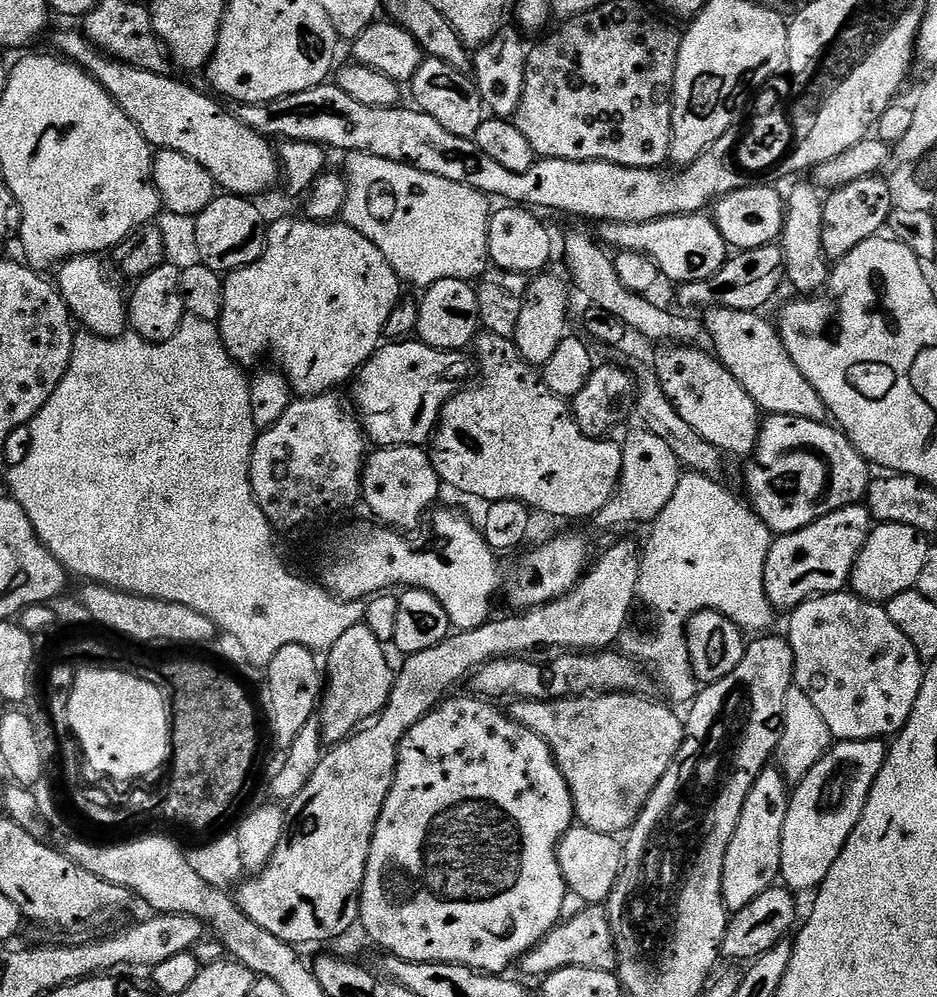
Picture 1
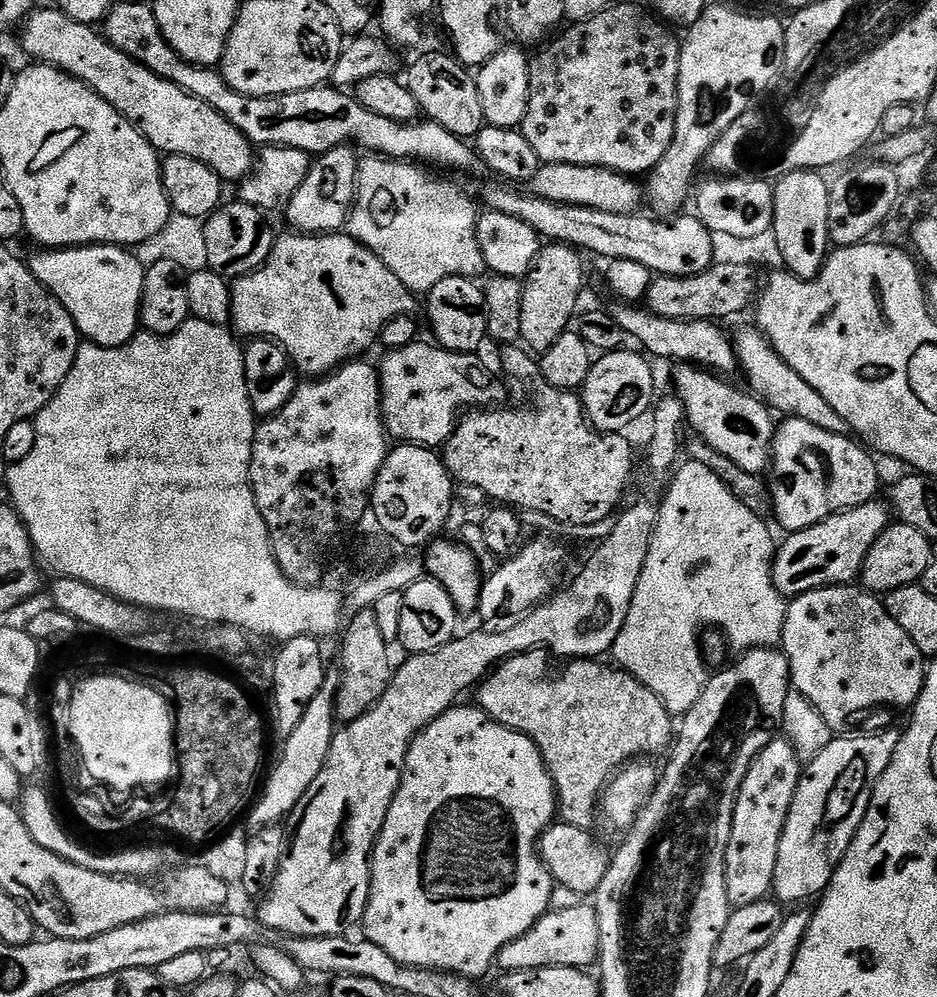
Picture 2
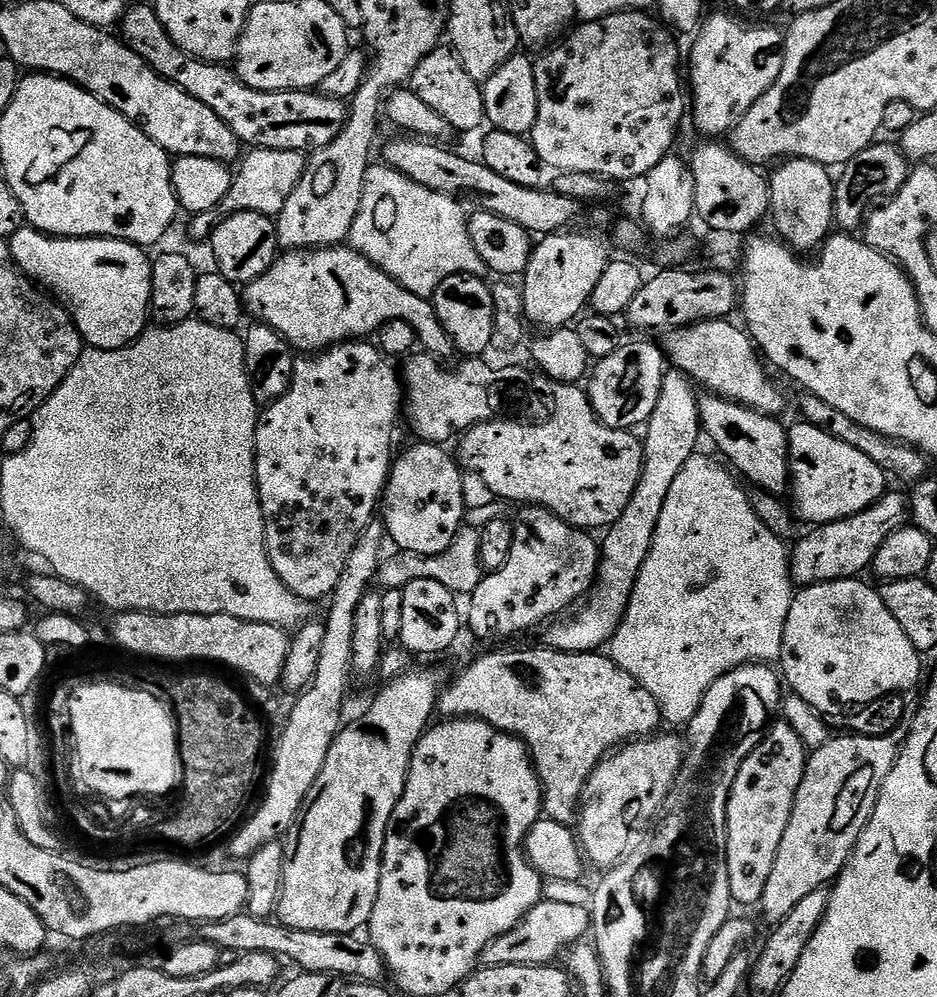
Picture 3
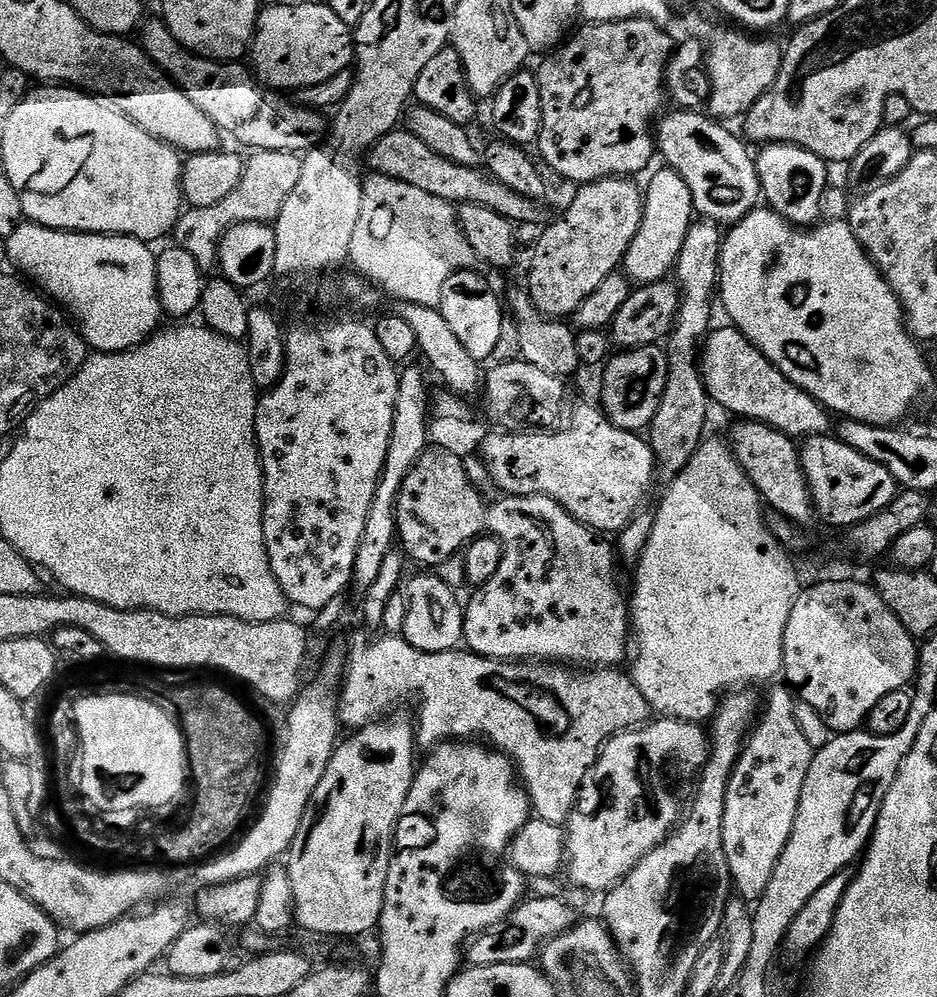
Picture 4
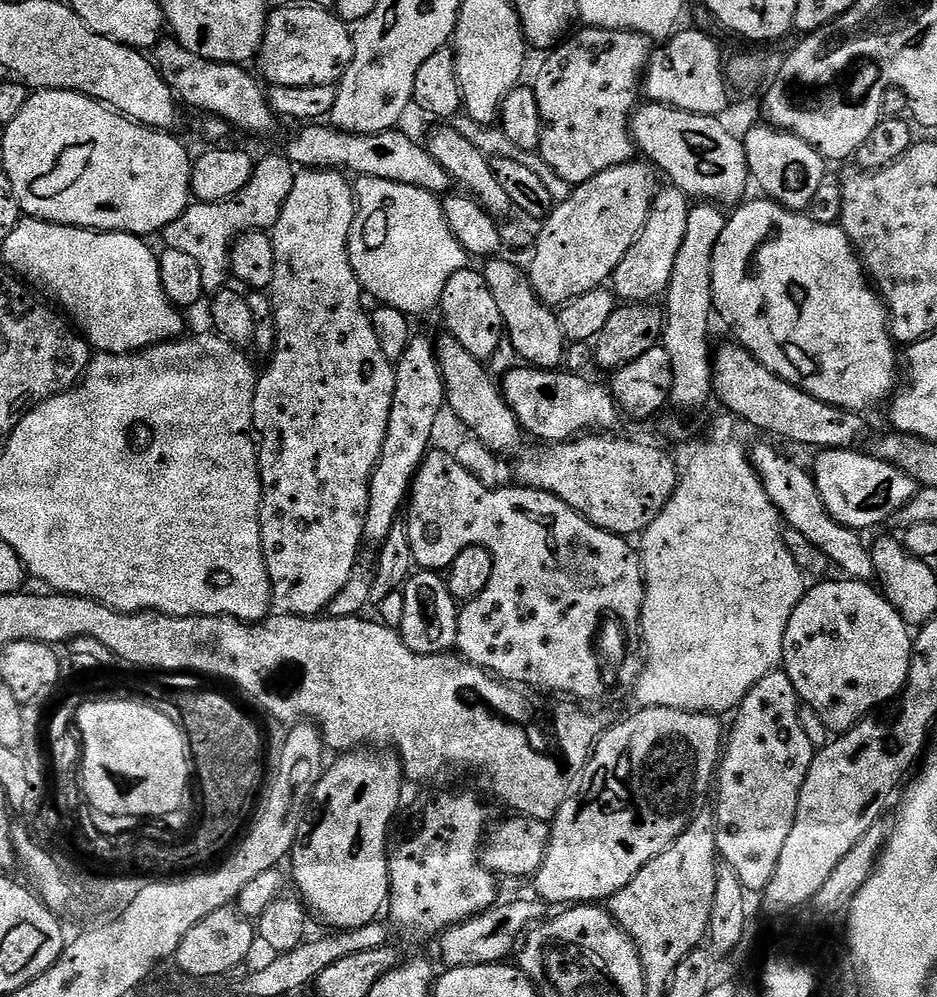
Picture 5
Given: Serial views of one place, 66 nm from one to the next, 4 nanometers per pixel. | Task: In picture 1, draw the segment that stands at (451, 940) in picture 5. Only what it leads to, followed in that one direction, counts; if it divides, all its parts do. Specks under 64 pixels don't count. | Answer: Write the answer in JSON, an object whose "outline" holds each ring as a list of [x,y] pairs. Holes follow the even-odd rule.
{"outline":[[[589,904],[569,920],[561,919],[555,928],[543,936],[526,955],[521,956],[518,968],[528,976],[543,978],[549,972],[570,966],[586,966],[594,970],[613,971],[616,968],[616,947],[610,930],[607,907]]]}

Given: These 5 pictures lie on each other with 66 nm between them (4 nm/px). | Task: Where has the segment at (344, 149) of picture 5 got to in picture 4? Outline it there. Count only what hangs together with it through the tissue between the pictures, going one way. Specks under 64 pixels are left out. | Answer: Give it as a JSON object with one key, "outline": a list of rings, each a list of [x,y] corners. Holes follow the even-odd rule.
{"outline":[[[393,130],[385,134],[374,147],[368,149],[367,160],[375,175],[397,180],[406,186],[414,186],[434,198],[442,198],[453,206],[477,204],[494,210],[494,214],[511,220],[516,226],[532,224],[540,216],[541,205],[537,201],[514,194],[510,186],[502,186],[502,182],[492,179],[483,171],[478,172],[477,167],[456,164],[452,160],[442,158],[442,154],[434,154],[434,150],[426,146],[426,142],[422,142],[407,130]]]}

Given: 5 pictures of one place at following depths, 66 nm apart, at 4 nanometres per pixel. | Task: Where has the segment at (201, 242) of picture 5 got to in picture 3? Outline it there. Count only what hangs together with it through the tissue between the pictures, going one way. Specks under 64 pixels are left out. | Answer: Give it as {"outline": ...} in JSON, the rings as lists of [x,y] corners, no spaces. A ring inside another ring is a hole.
{"outline":[[[253,148],[245,151],[238,164],[240,169],[238,167],[235,169],[230,190],[226,194],[226,198],[222,198],[218,211],[195,213],[189,219],[192,220],[188,224],[189,234],[196,240],[207,241],[222,217],[235,212],[253,212],[273,218],[279,217],[287,200],[290,199],[290,194],[294,194],[294,190],[302,178],[305,163],[305,153],[294,150]]]}

